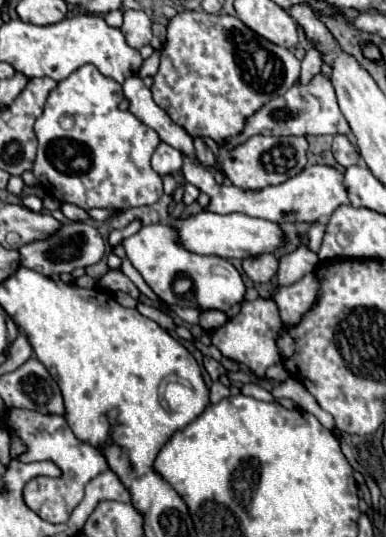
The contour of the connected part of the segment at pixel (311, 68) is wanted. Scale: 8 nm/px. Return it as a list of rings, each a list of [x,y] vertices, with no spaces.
[[[311,47],[305,55],[305,59],[301,61],[301,81],[307,83],[313,75],[317,75],[321,71],[323,65],[323,55],[317,47]]]

